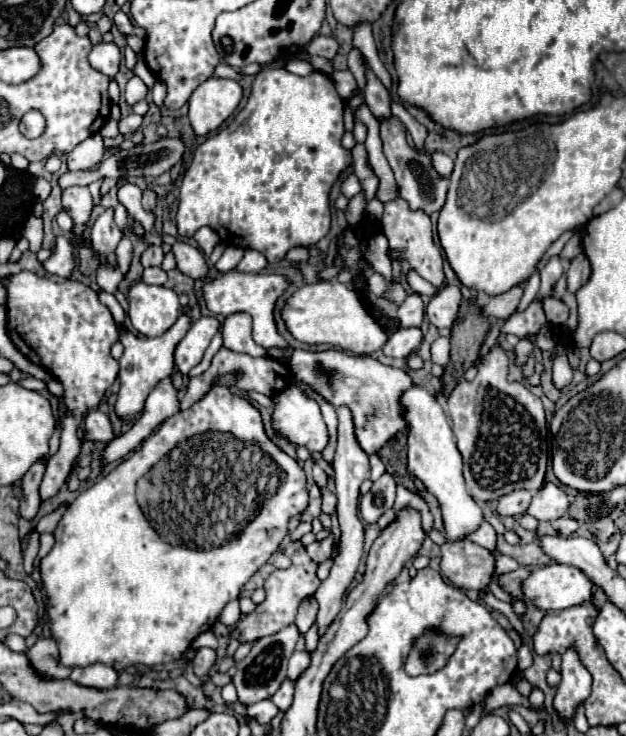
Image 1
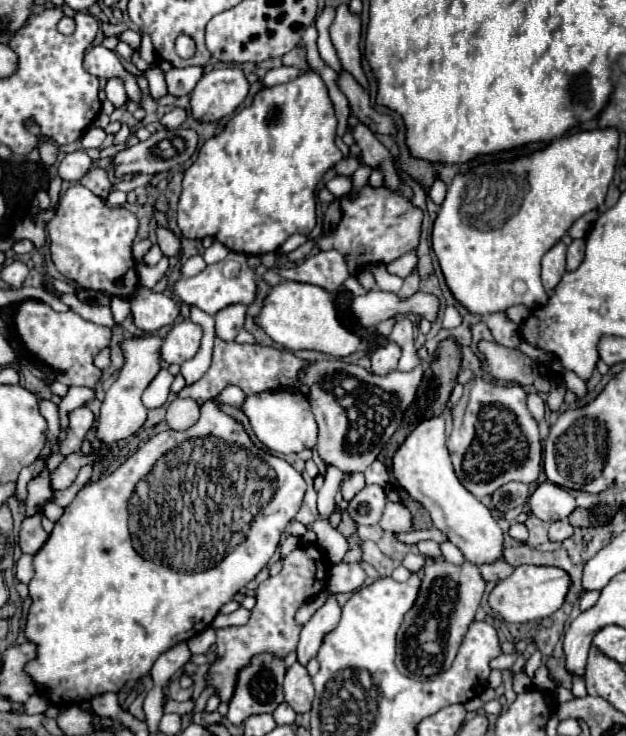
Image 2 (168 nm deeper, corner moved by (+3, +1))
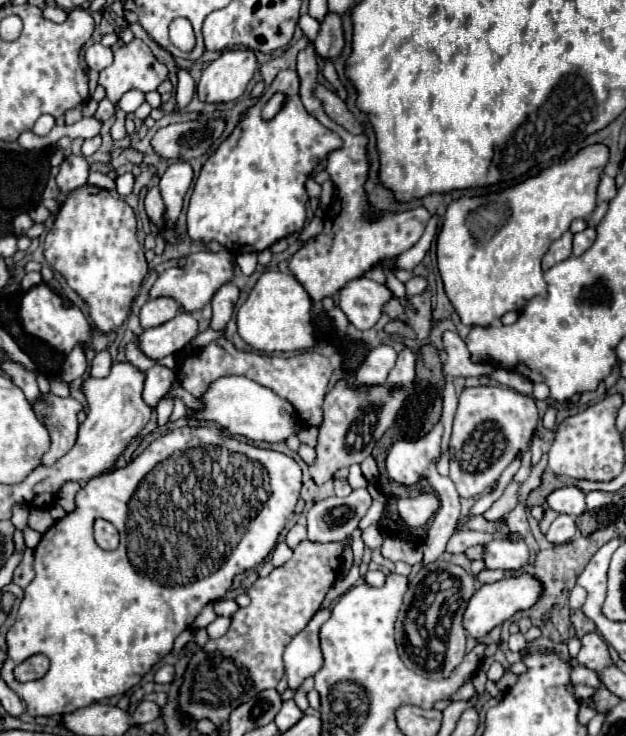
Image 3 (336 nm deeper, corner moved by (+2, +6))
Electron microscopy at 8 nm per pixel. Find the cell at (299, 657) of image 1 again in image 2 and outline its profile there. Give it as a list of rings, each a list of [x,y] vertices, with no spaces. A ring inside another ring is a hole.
[[[298,662],[286,672],[284,696],[294,712],[310,712],[314,686],[312,686],[312,678],[308,676],[306,668],[298,666]]]

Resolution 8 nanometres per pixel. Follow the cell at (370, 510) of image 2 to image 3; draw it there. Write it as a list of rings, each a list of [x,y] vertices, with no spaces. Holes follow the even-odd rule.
[[[355,489],[349,497],[329,497],[315,503],[307,513],[309,541],[343,541],[357,529],[371,503],[373,499],[367,489]],[[329,515],[333,521],[327,519]]]

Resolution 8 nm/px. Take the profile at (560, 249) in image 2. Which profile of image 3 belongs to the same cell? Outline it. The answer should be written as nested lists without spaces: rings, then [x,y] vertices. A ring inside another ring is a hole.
[[[567,231],[561,239],[557,239],[549,247],[549,251],[543,257],[543,271],[547,271],[547,269],[551,269],[551,265],[555,265],[559,261],[565,261],[567,257],[571,257],[571,241],[573,241],[573,233]]]

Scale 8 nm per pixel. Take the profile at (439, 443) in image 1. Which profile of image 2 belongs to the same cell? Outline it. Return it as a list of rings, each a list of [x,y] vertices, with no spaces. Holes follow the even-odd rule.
[[[436,416],[418,424],[404,444],[392,456],[392,474],[400,488],[404,488],[414,500],[418,500],[432,516],[436,528],[440,528],[452,544],[456,544],[464,556],[476,566],[494,564],[504,552],[504,532],[492,518],[490,510],[474,498],[456,478],[450,466],[450,454],[446,448],[444,418]]]

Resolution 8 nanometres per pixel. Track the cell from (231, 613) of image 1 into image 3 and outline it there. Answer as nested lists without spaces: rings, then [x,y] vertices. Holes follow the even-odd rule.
[[[221,599],[221,601],[215,603],[215,613],[217,613],[217,615],[227,615],[227,617],[231,617],[237,609],[239,609],[239,605],[237,605],[233,599]]]

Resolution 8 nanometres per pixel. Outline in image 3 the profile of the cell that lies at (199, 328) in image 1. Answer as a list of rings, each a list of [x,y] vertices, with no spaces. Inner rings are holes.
[[[183,311],[159,327],[145,329],[139,337],[139,345],[147,357],[161,361],[169,353],[181,351],[187,343],[197,337],[197,333],[197,319],[191,313]]]

